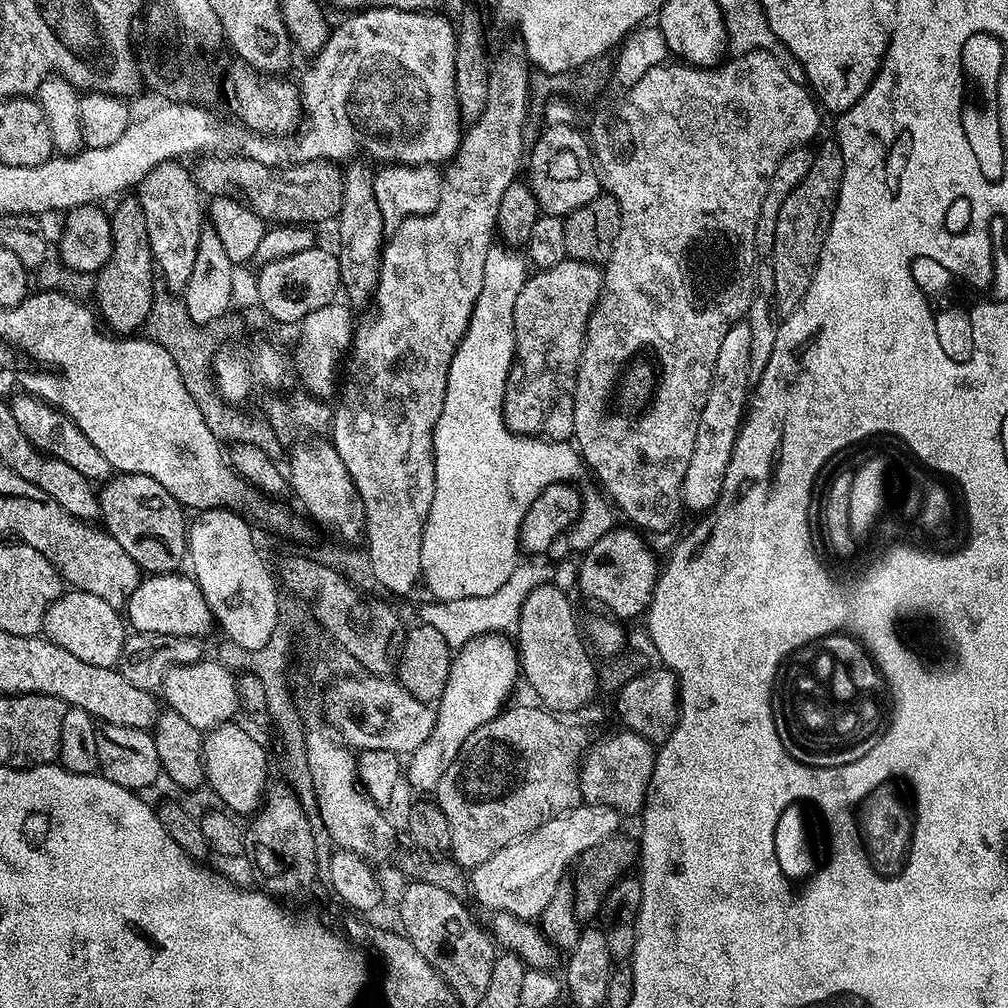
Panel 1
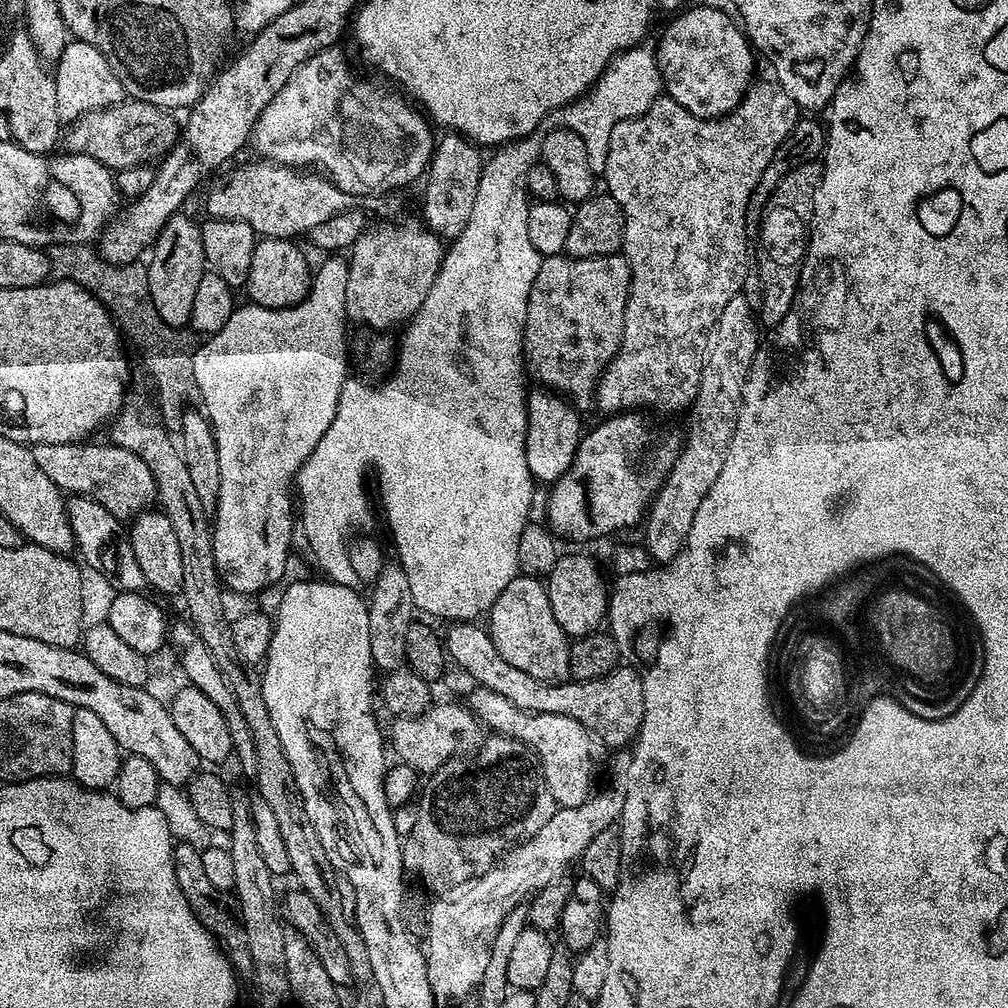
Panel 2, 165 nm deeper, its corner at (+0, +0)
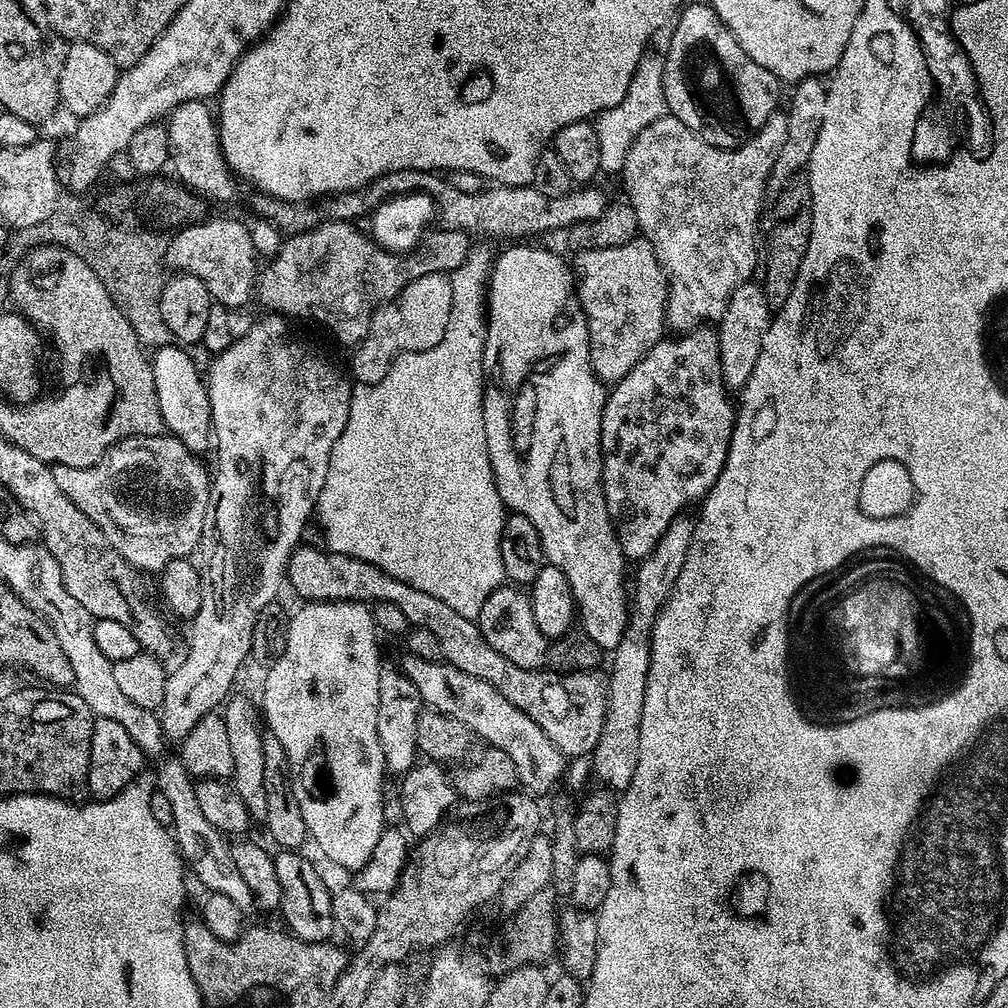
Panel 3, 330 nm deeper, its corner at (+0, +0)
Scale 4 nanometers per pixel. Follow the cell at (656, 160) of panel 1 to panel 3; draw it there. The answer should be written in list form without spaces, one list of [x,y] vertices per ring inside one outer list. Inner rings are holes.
[[[777,110],[773,112],[772,117],[746,143],[739,144],[737,148],[719,148],[713,144],[708,144],[697,132],[690,130],[690,126],[686,126],[678,117],[671,114],[665,114],[662,118],[658,118],[658,122],[650,122],[650,126],[646,126],[646,130],[642,130],[642,134],[638,134],[638,138],[634,138],[634,146],[630,146],[630,154],[626,154],[622,173],[624,188],[628,191],[626,200],[627,203],[632,205],[634,214],[638,214],[640,235],[647,238],[650,246],[654,246],[654,254],[668,279],[668,319],[666,324],[673,333],[693,332],[696,328],[707,325],[709,322],[719,321],[720,317],[724,315],[726,306],[730,302],[736,287],[740,284],[747,284],[753,279],[752,271],[755,268],[757,271],[758,268],[756,239],[759,236],[761,239],[762,236],[762,228],[760,232],[760,211],[764,208],[764,196],[766,197],[768,192],[770,170],[774,170],[774,162],[778,162],[778,154],[782,150],[782,145],[786,142],[787,121],[787,111]]]

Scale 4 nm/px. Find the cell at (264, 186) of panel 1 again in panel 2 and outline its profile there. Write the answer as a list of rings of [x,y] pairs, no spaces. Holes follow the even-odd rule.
[[[128,98],[121,103],[112,104],[108,108],[99,108],[71,121],[63,133],[62,144],[68,147],[65,149],[69,153],[86,154],[113,170],[138,166],[139,164],[151,165],[153,162],[163,160],[176,145],[178,124],[175,124],[168,116],[171,115],[167,111],[155,108],[150,102]]]

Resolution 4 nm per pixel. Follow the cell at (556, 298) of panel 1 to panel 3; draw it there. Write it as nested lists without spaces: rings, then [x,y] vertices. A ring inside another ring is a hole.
[[[644,236],[626,242],[626,246],[595,248],[577,255],[574,268],[578,273],[578,303],[588,320],[588,337],[592,347],[592,373],[605,385],[626,378],[638,362],[658,341],[665,339],[668,319],[668,279],[654,254],[654,246]]]

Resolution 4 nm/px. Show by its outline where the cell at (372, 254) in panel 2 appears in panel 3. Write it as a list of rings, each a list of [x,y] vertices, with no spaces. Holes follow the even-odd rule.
[[[445,273],[426,274],[407,284],[396,299],[381,304],[372,315],[368,333],[352,356],[350,376],[356,384],[377,384],[386,378],[392,361],[404,352],[430,350],[442,342],[450,322],[452,281]]]

